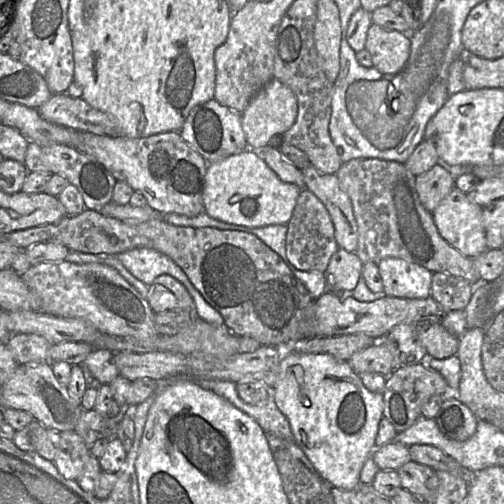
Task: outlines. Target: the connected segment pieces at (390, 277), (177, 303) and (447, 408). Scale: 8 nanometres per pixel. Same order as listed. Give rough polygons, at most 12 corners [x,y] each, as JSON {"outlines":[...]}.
{"outlines":[[[401,258],[378,262],[386,296],[425,299],[433,273]],[[163,274],[149,286],[152,311],[187,311],[195,303],[185,286]],[[455,394],[435,417],[451,440],[468,440],[477,417]]]}

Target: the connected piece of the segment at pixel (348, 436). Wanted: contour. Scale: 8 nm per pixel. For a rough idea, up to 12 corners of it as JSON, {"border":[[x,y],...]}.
{"border":[[285,352],[274,400],[332,487],[353,490],[384,395],[348,361]]}

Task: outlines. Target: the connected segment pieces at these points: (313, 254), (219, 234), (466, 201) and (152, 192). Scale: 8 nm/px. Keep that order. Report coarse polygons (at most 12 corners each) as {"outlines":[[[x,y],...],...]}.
{"outlines":[[[303,188],[287,223],[298,270],[325,272],[339,246],[330,214]],[[98,210],[4,235],[171,258],[235,335],[297,340],[315,299],[253,234]],[[454,187],[433,211],[471,259],[488,250],[482,208]],[[179,131],[83,132],[80,152],[160,214],[204,212],[208,162]]]}

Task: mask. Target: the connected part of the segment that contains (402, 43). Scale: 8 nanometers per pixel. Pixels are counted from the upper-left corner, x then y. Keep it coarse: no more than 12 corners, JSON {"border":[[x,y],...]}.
{"border":[[372,23],[365,48],[374,67],[394,74],[406,64],[410,34]]}

